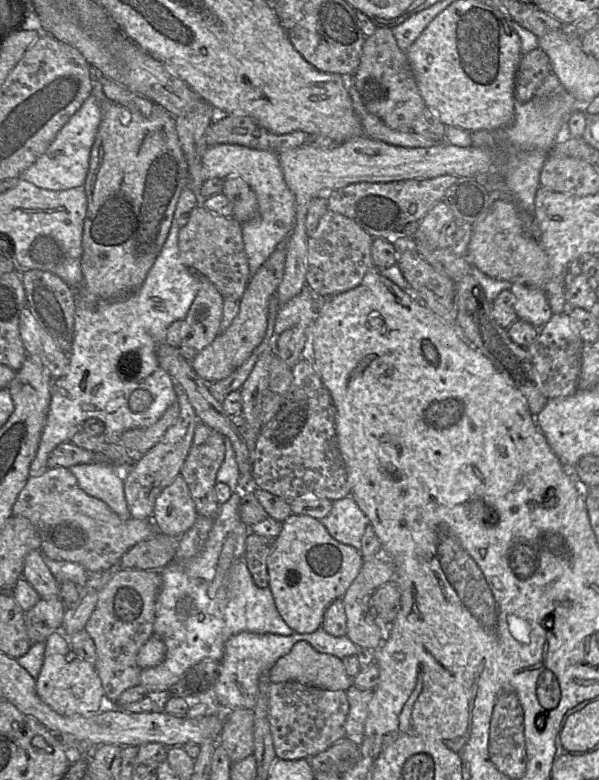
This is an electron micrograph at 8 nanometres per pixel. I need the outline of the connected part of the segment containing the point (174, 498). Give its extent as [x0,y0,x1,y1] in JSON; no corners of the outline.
[152,475,198,538]

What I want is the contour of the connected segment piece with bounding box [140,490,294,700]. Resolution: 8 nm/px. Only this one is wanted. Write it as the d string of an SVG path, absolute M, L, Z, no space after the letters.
M237 490L225 503L219 504L207 540L197 555L184 562L173 560L159 571L161 588L156 600L153 634L164 642L166 655L159 665L142 669L140 676L140 685L148 690L149 695L157 695L159 700L171 696L168 691L198 662L206 658L220 662L226 641L237 633L269 633L283 636L294 633L279 614L270 588L257 587L247 568L245 544L251 531L239 516L241 495L242 491Z

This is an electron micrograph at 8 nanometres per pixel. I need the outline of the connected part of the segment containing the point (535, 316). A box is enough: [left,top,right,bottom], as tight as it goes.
[510,283,553,329]

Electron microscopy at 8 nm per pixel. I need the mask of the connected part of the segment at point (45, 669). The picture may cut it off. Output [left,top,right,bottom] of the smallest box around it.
[35,631,107,716]

